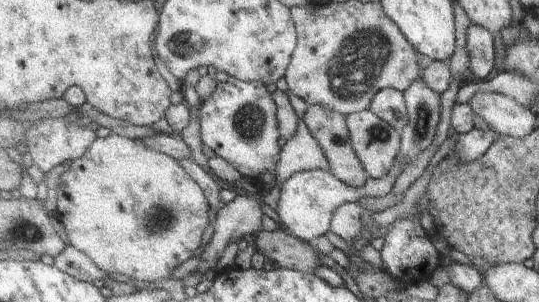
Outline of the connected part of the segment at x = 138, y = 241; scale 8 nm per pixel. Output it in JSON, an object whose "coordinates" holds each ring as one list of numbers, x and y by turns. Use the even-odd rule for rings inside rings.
{"coordinates":[[110,133,105,138,97,138,85,155,72,160,68,168,59,170,52,177,52,182,56,185,58,191,57,218,63,223,69,242,79,251,88,255,103,271,108,273,109,277,121,277,130,281,141,280,154,286,159,280,167,279,179,265,183,265,186,261,194,258,197,251,201,249,201,245,203,245,203,233,209,227,209,208,211,207,206,193,202,186,190,176,190,173,187,173,187,170,176,159,147,147,143,140,126,138,115,133]]}

